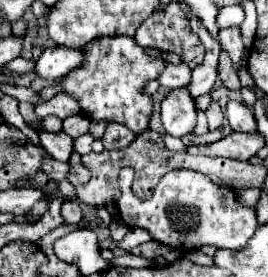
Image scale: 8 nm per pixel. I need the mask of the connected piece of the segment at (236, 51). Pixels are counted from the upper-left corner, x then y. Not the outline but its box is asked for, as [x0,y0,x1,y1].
[219,27,243,63]

